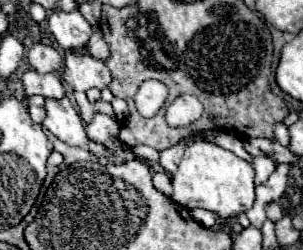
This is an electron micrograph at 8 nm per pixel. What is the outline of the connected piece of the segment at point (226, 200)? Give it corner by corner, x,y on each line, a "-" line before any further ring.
196,141
186,151
172,177
174,193
172,199
188,209
208,209
218,213
222,219
236,217
254,205
254,167
246,159
226,151
208,141

